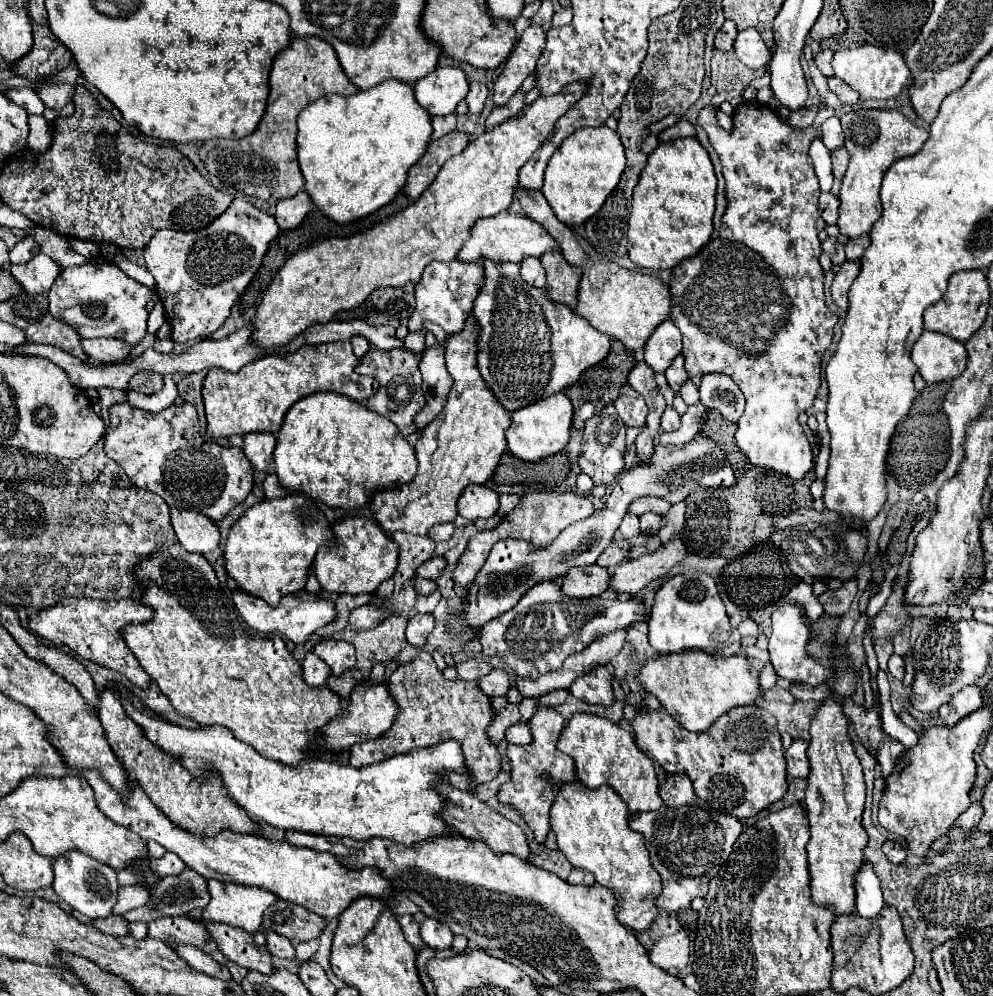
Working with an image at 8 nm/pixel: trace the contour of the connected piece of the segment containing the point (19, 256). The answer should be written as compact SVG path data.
M29 236L19 240L17 246L9 252L11 256L11 264L25 264L29 262L35 254L39 254L39 248L37 248L37 242L33 242Z

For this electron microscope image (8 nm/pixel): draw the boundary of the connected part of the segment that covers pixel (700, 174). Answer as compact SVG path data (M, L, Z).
M679 138L675 142L659 144L659 148L649 154L647 166L643 168L637 188L633 190L633 204L629 216L629 258L649 270L671 270L681 260L695 256L711 238L713 232L713 212L715 212L715 188L717 178L707 150L697 138Z

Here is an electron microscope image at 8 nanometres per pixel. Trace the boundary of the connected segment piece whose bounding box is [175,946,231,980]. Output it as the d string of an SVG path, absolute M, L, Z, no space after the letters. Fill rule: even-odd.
M175 946L175 952L177 952L183 960L187 960L195 970L199 970L199 972L205 972L205 974L215 976L215 978L221 978L221 980L229 980L229 978L231 978L229 970L227 970L223 964L215 962L215 960L213 960L209 954L205 954L203 950L197 950L197 948L191 948L191 946Z

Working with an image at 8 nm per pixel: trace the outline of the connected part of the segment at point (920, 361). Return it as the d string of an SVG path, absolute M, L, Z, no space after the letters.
M925 330L913 346L911 360L927 384L943 382L957 378L965 370L967 348L955 338Z

